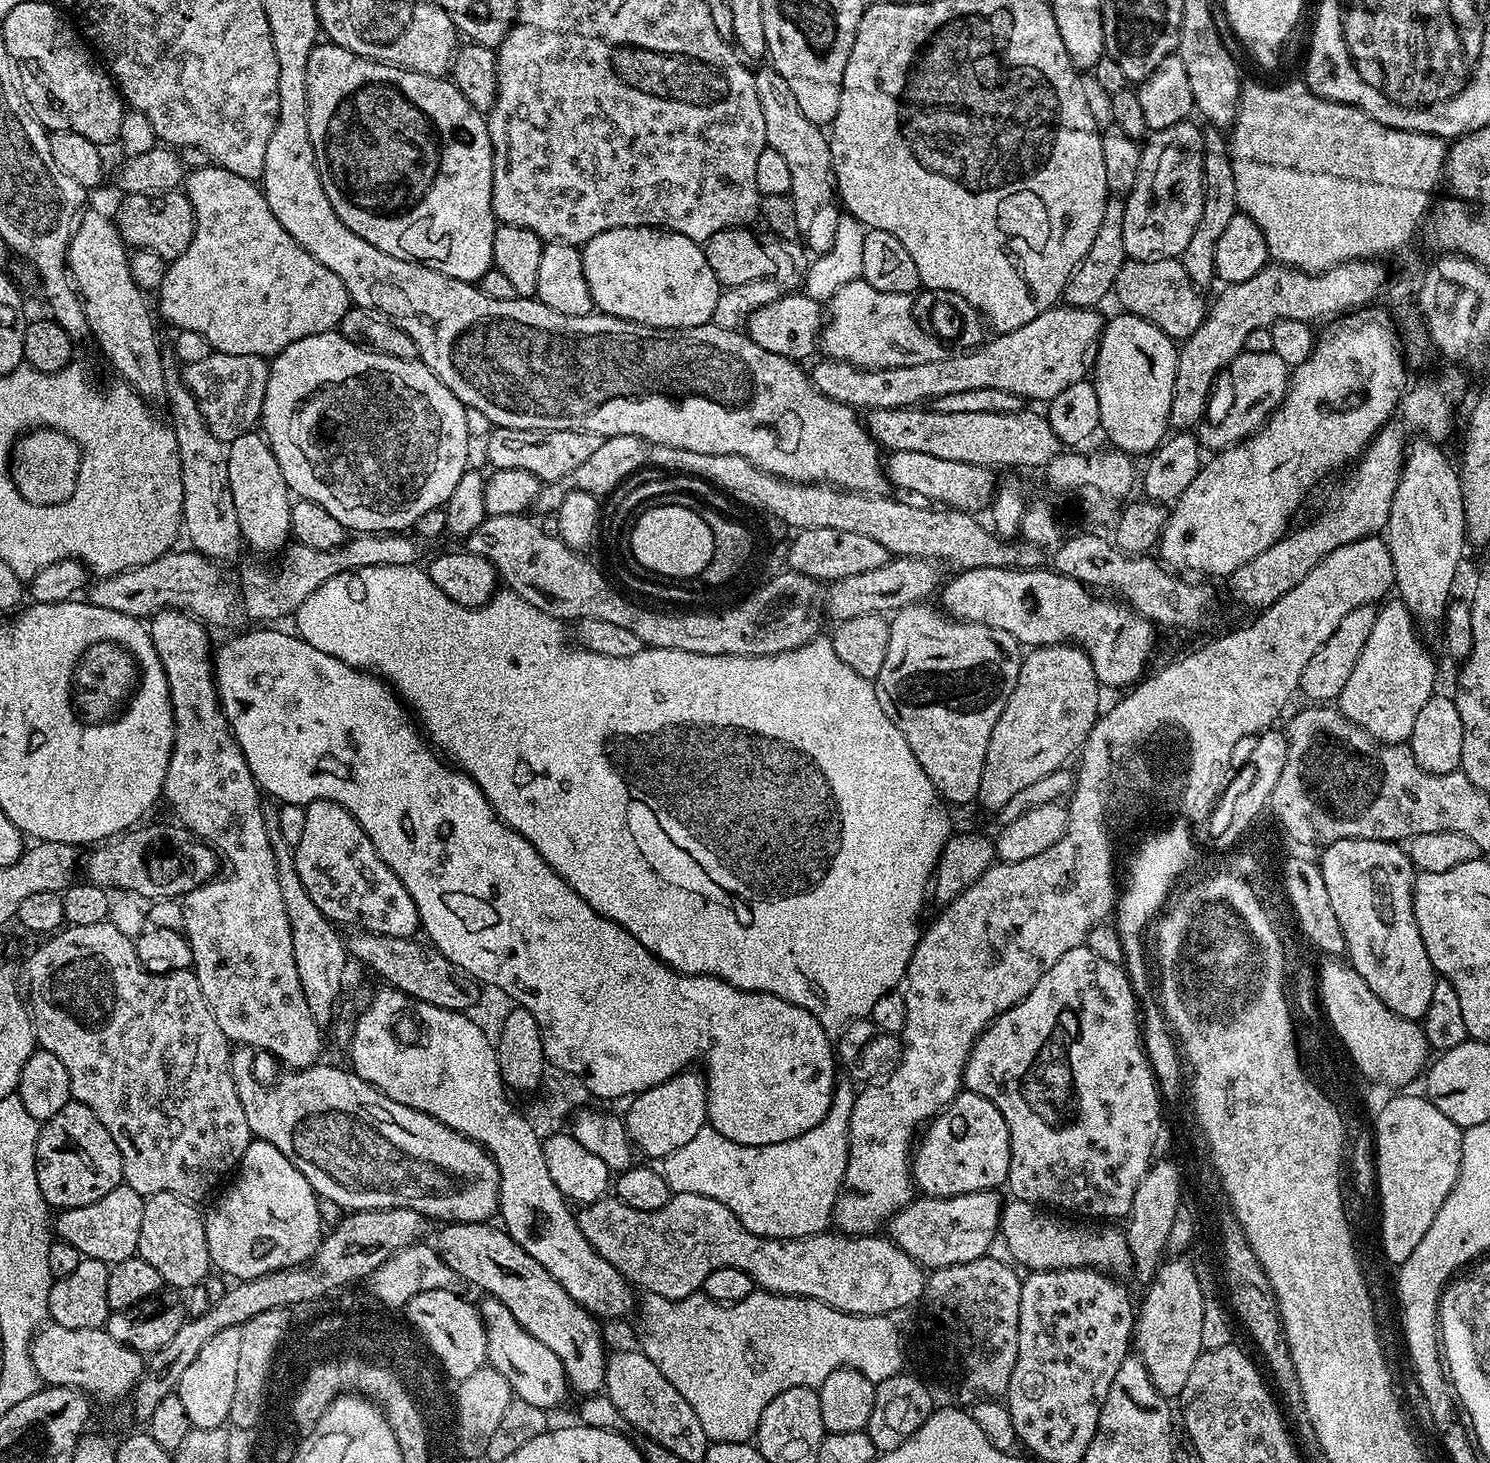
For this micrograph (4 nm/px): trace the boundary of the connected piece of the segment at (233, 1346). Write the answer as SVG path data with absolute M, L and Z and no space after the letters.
M241 1328L218 1330L202 1350L198 1358L186 1366L178 1382L175 1396L182 1398L186 1418L193 1428L223 1428L229 1423L230 1405L233 1404L234 1386L237 1385L237 1361L241 1349Z

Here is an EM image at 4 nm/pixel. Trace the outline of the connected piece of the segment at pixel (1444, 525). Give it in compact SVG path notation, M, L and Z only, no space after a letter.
M1416 438L1416 441L1411 441L1410 447L1407 449L1404 457L1404 469L1400 475L1398 482L1398 490L1394 490L1394 498L1390 506L1390 518L1386 529L1386 543L1389 548L1390 558L1393 559L1393 574L1395 576L1394 588L1398 593L1398 598L1403 601L1406 607L1412 612L1413 620L1424 624L1439 625L1444 619L1444 612L1450 603L1450 597L1453 595L1452 583L1456 580L1456 567L1460 564L1460 559L1464 556L1464 544L1466 545L1466 533L1464 531L1464 499L1462 498L1462 488L1460 486L1460 473L1457 465L1448 461L1448 456L1443 452L1439 443L1433 442L1427 438Z

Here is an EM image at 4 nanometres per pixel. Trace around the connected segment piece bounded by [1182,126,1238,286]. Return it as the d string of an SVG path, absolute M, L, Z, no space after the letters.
M1205 127L1203 134L1202 182L1204 183L1204 201L1202 202L1202 218L1198 218L1198 226L1194 226L1194 235L1190 238L1182 257L1186 274L1198 286L1205 286L1204 284L1213 283L1216 280L1214 250L1218 250L1218 237L1226 230L1230 218L1234 218L1238 214L1229 141L1226 139L1225 133L1219 128Z

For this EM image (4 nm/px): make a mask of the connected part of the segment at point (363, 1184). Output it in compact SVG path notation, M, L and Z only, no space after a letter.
M243 1046L237 1047L230 1056L234 1086L238 1090L242 1110L246 1110L246 1122L255 1139L270 1142L270 1146L278 1146L278 1150L282 1150L282 1154L286 1154L286 1158L294 1162L302 1178L306 1178L306 1182L310 1182L310 1186L316 1191L317 1197L325 1201L328 1199L330 1203L344 1208L343 1210L365 1212L371 1208L409 1208L415 1212L421 1212L425 1218L432 1219L433 1216L436 1220L444 1220L440 1222L458 1224L482 1224L490 1218L487 1216L497 1215L500 1207L500 1171L497 1170L492 1157L479 1144L474 1143L461 1132L455 1132L452 1128L446 1127L433 1116L422 1114L410 1106L402 1106L402 1102L394 1102L386 1094L379 1092L373 1084L367 1084L362 1077L357 1076L347 1067L335 1068L332 1064L324 1064L325 1062L311 1064L309 1068L285 1071L285 1076L273 1088L267 1088L262 1081L256 1080L256 1056L257 1053L253 1049Z

